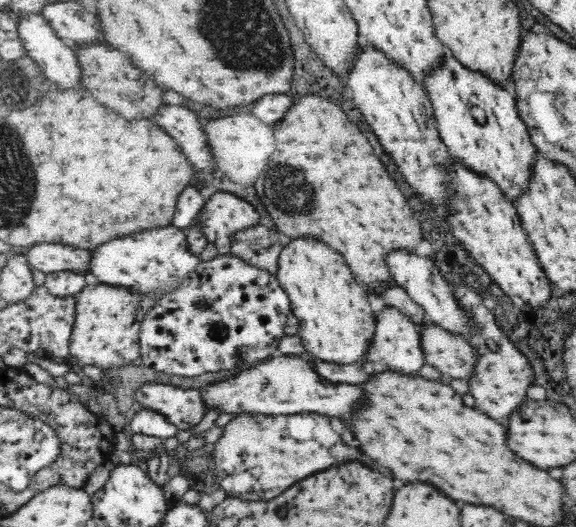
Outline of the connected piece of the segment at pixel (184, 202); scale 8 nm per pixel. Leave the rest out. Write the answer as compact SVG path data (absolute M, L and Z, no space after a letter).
M197 183L187 187L181 194L172 220L174 227L185 230L196 222L204 209L207 194Z

